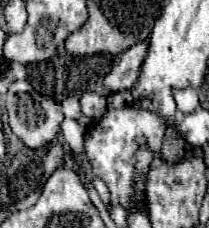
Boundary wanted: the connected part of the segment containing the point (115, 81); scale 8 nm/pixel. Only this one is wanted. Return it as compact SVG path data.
M148 40L134 44L132 48L128 48L126 52L122 52L116 58L110 74L106 74L106 78L104 78L104 84L108 86L108 90L112 94L130 90L136 84L146 54L148 54Z

